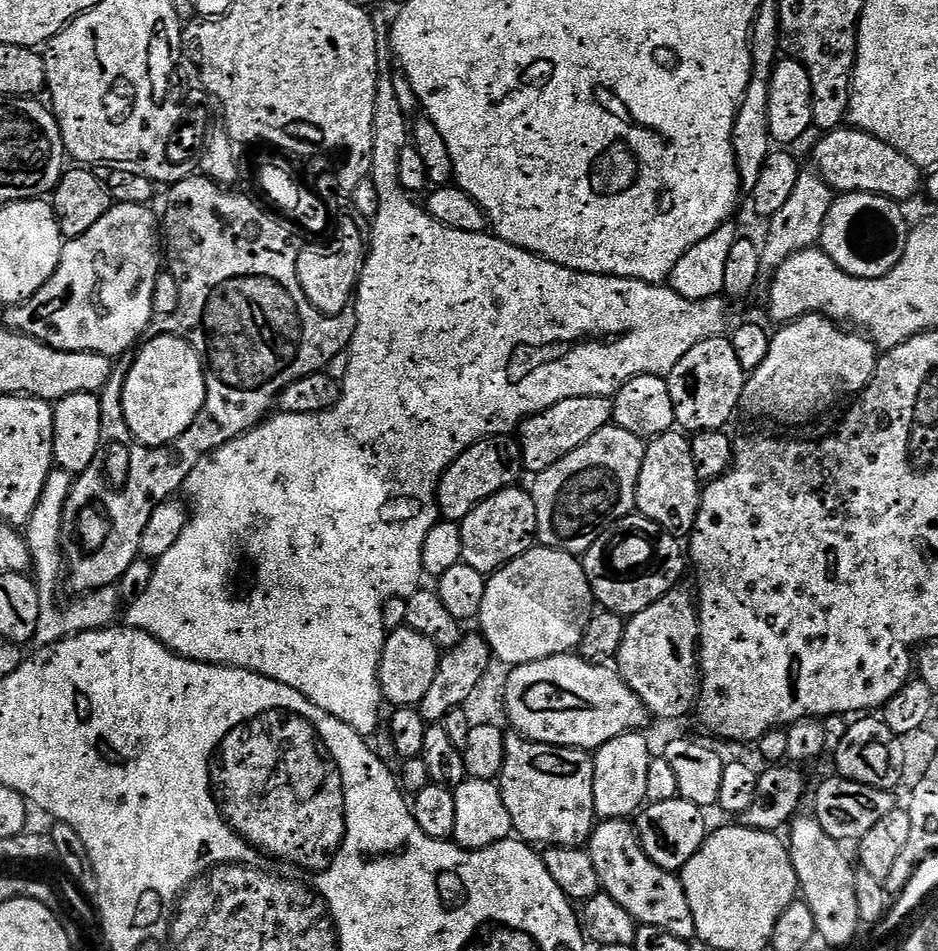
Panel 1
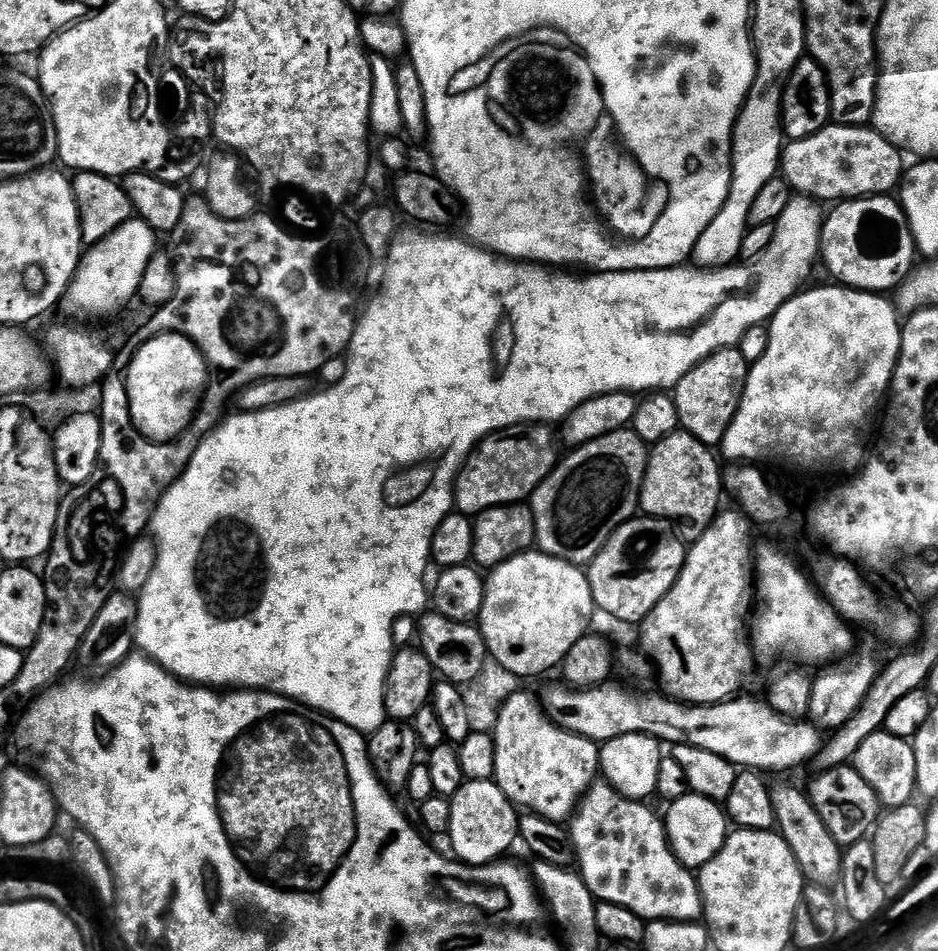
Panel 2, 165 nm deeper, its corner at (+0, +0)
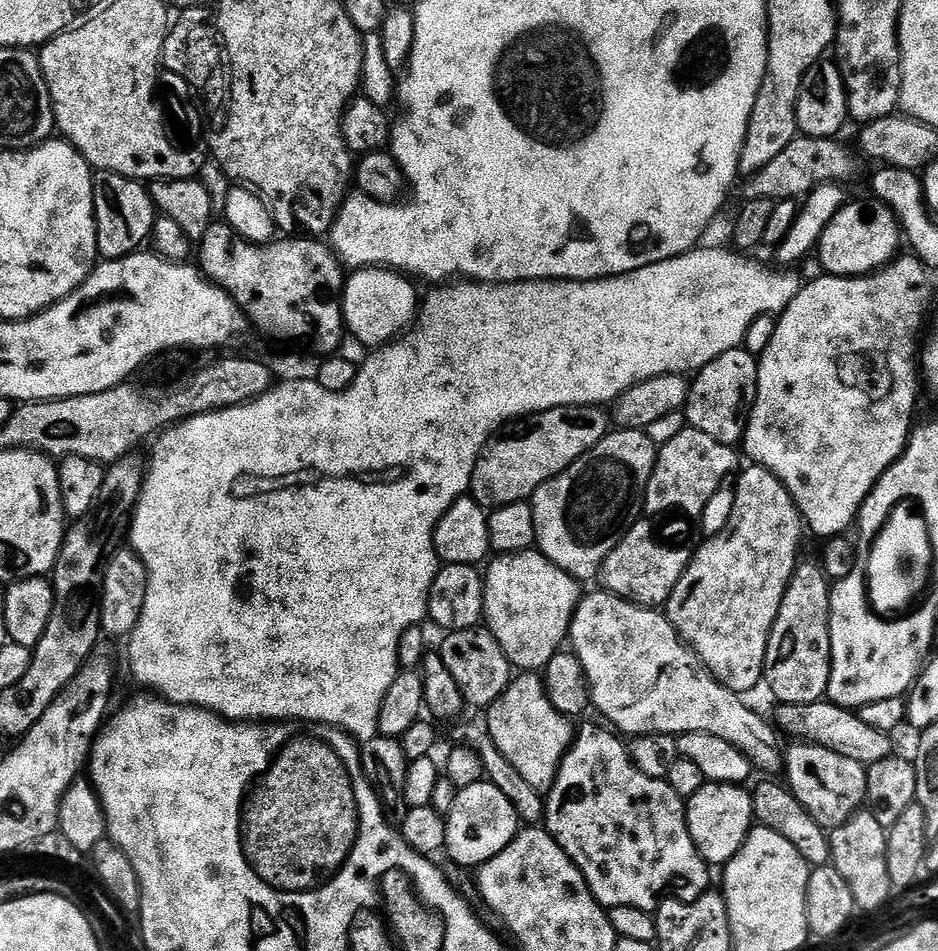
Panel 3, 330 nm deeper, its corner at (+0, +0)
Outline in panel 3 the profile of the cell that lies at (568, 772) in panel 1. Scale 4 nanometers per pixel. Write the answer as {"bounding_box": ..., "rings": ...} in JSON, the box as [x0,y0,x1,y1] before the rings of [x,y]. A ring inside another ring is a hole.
{"bounding_box":[486,674,574,794],"rings":[[[520,674],[509,683],[508,688],[490,705],[486,712],[487,739],[538,790],[547,794],[560,769],[560,763],[572,747],[574,739],[573,721],[554,710],[554,702],[544,689],[543,679],[536,674]]]}

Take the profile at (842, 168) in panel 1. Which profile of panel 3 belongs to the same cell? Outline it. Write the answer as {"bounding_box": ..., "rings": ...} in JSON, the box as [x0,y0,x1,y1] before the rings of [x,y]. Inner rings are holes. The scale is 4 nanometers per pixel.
{"bounding_box":[750,135,861,200],"rings":[[[797,135],[790,146],[778,154],[778,158],[774,158],[761,172],[751,177],[750,184],[756,191],[753,193],[766,200],[796,200],[807,197],[820,185],[848,186],[860,172],[861,157],[840,142],[836,138],[816,140],[812,136]]]}

